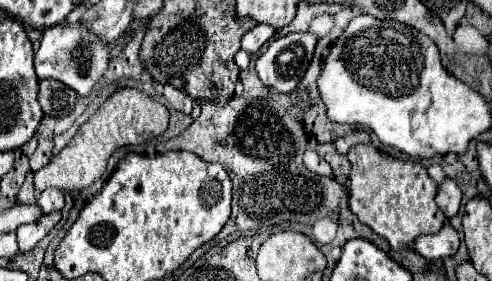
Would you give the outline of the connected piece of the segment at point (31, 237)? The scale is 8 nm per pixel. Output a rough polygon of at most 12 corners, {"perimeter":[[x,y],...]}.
{"perimeter":[[60,212],[18,226],[22,252],[32,250],[56,224]]}

